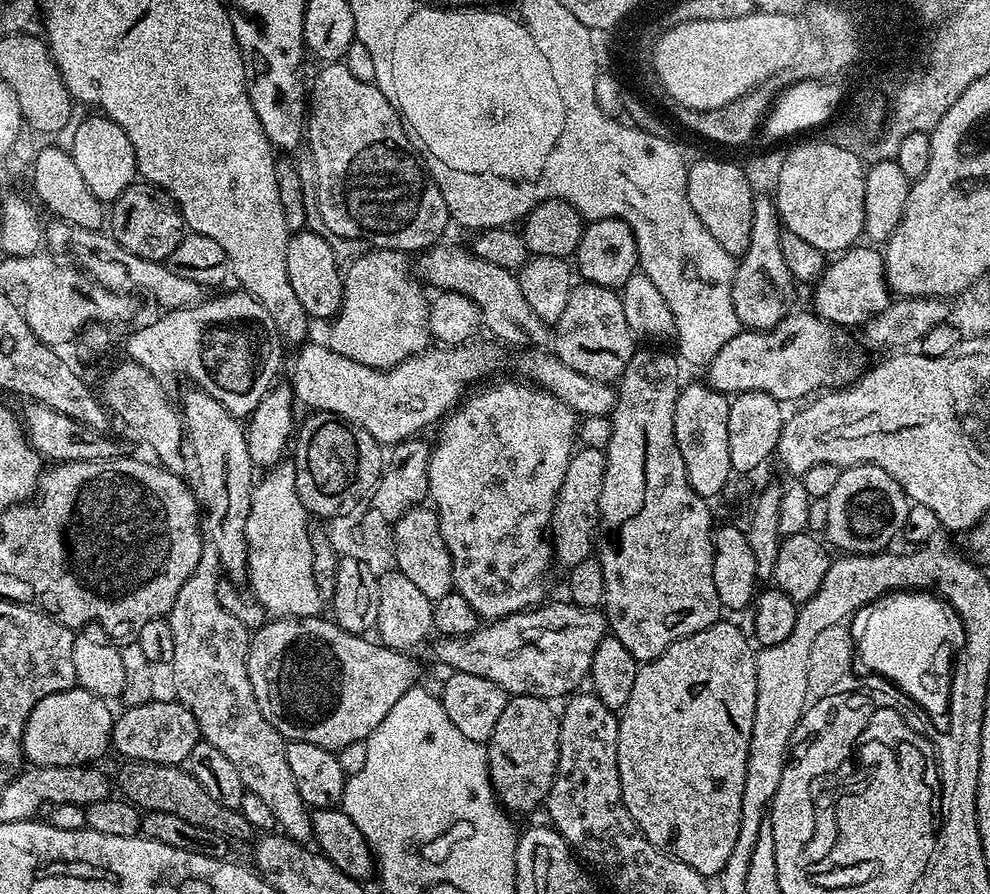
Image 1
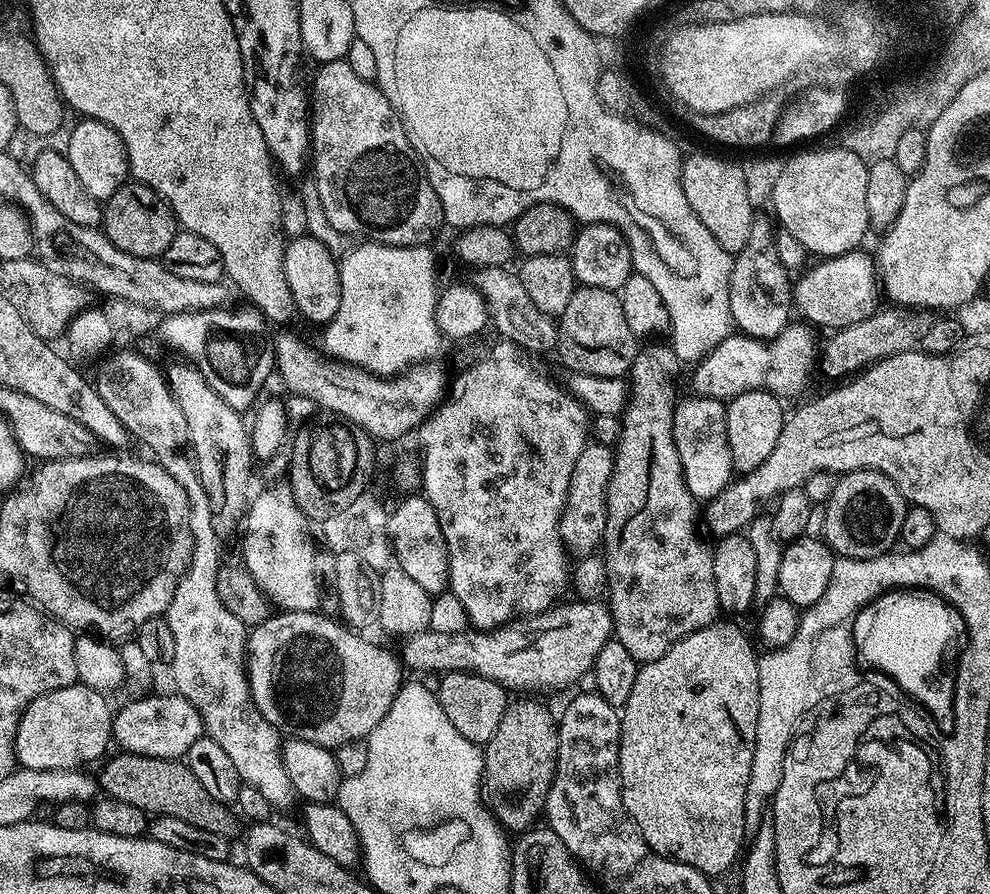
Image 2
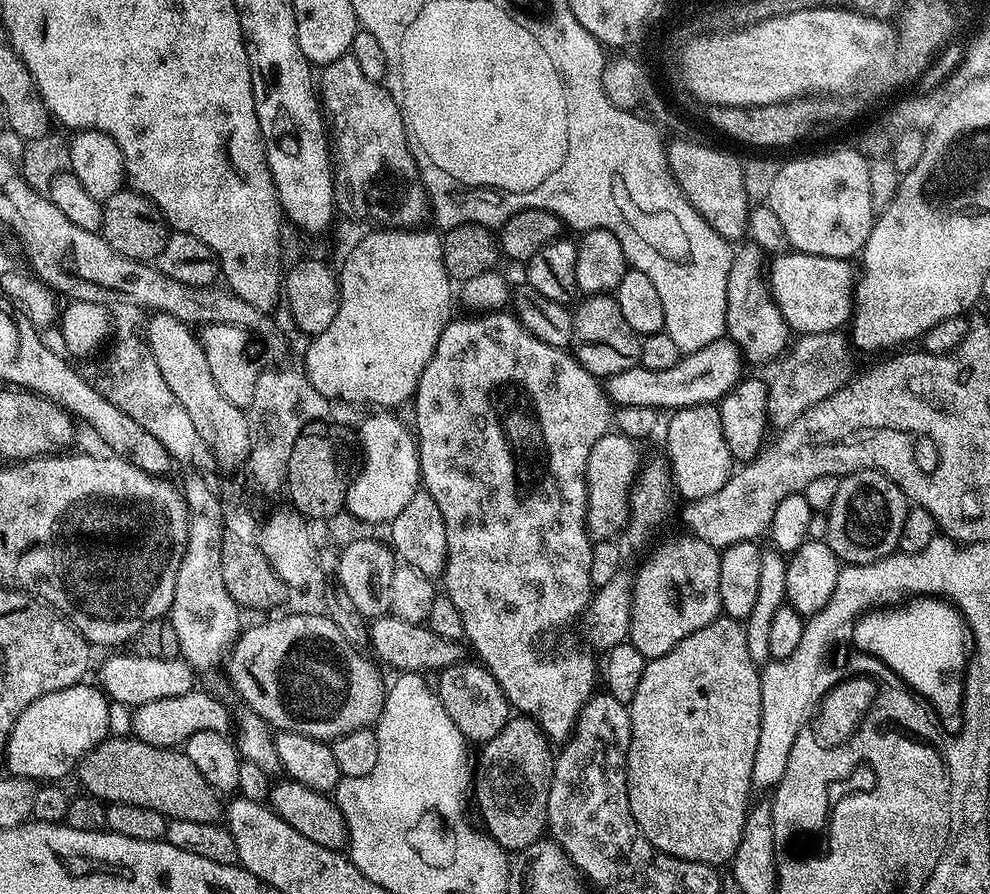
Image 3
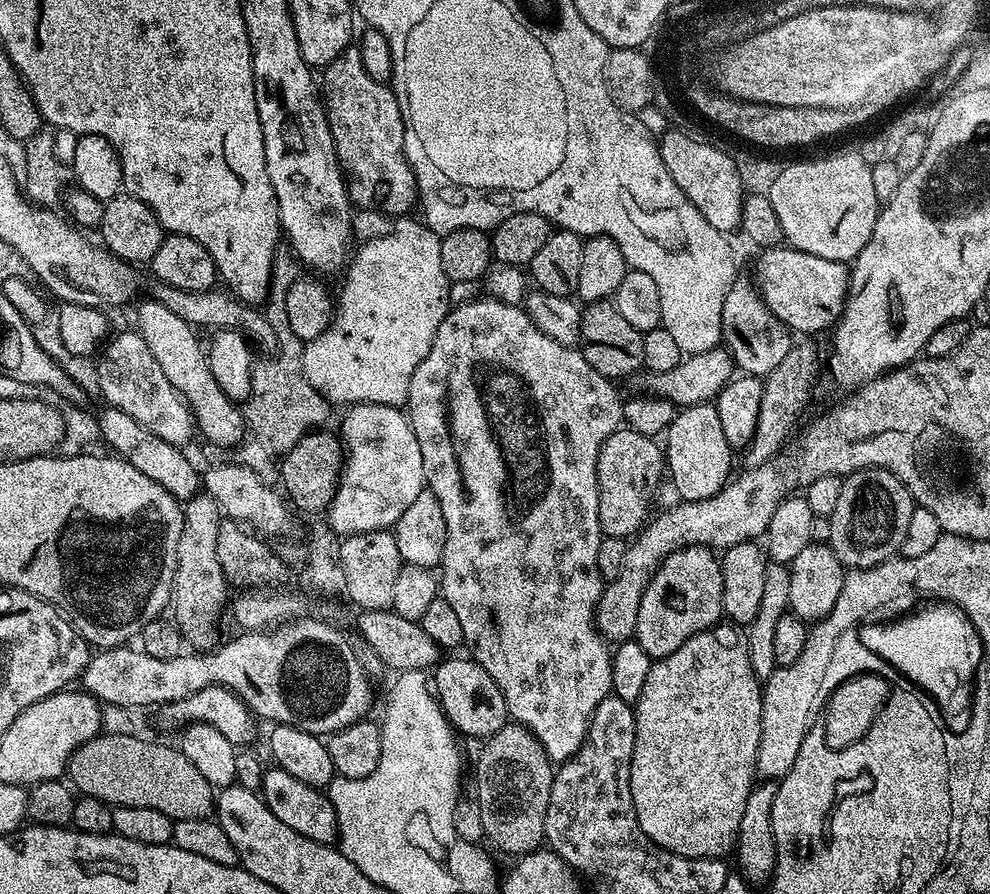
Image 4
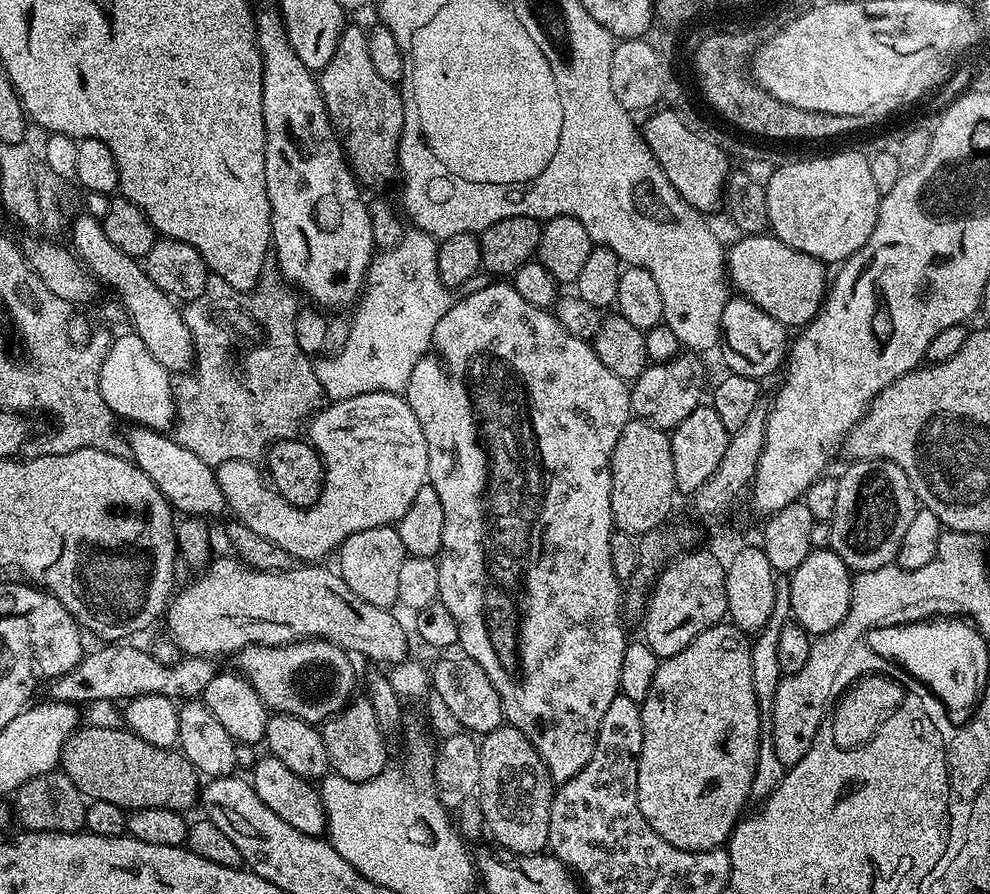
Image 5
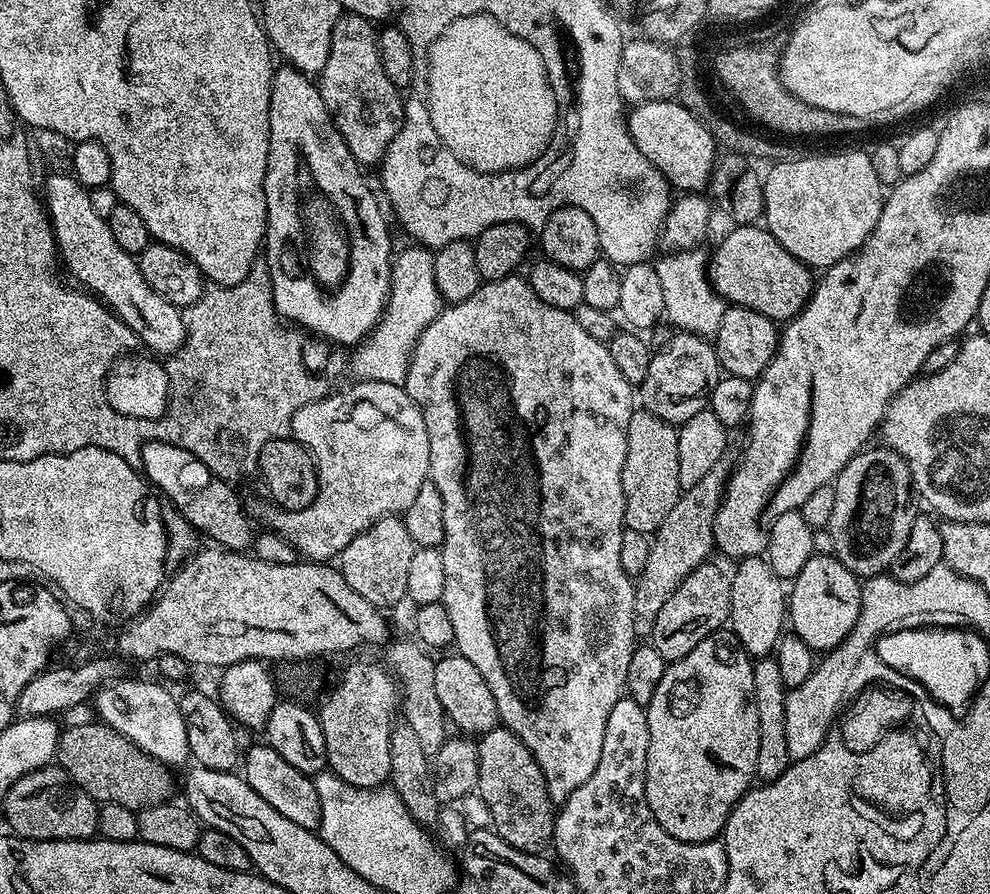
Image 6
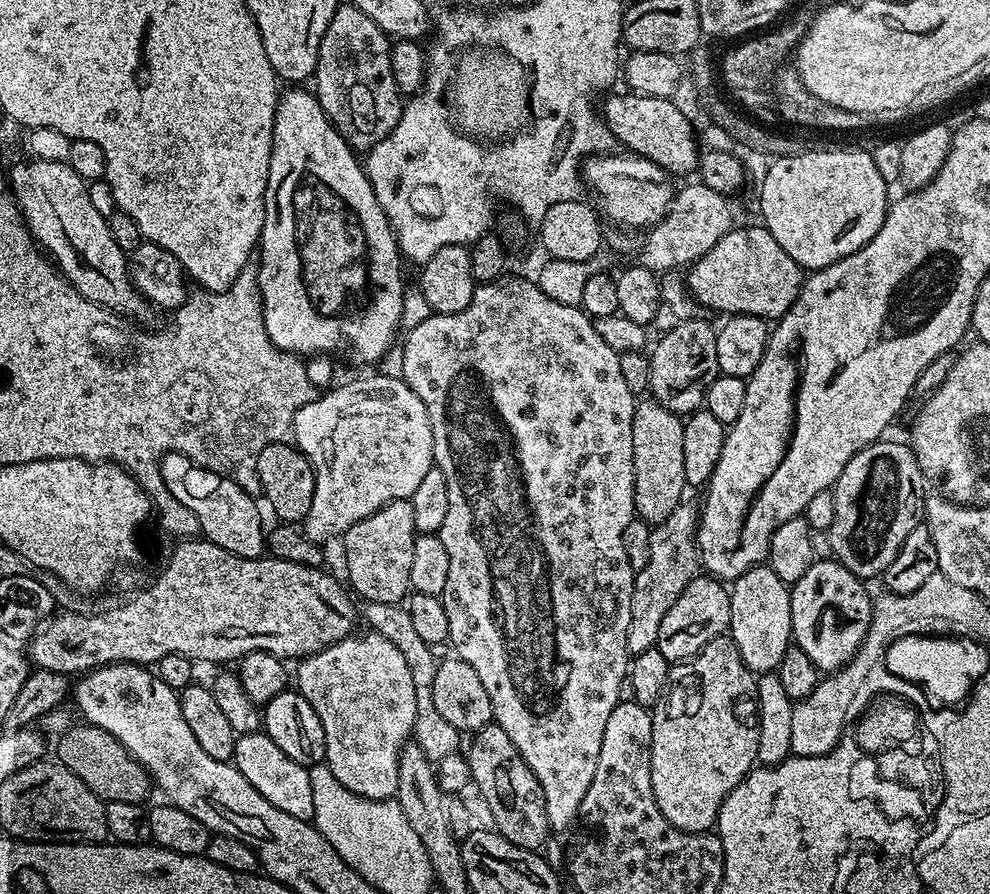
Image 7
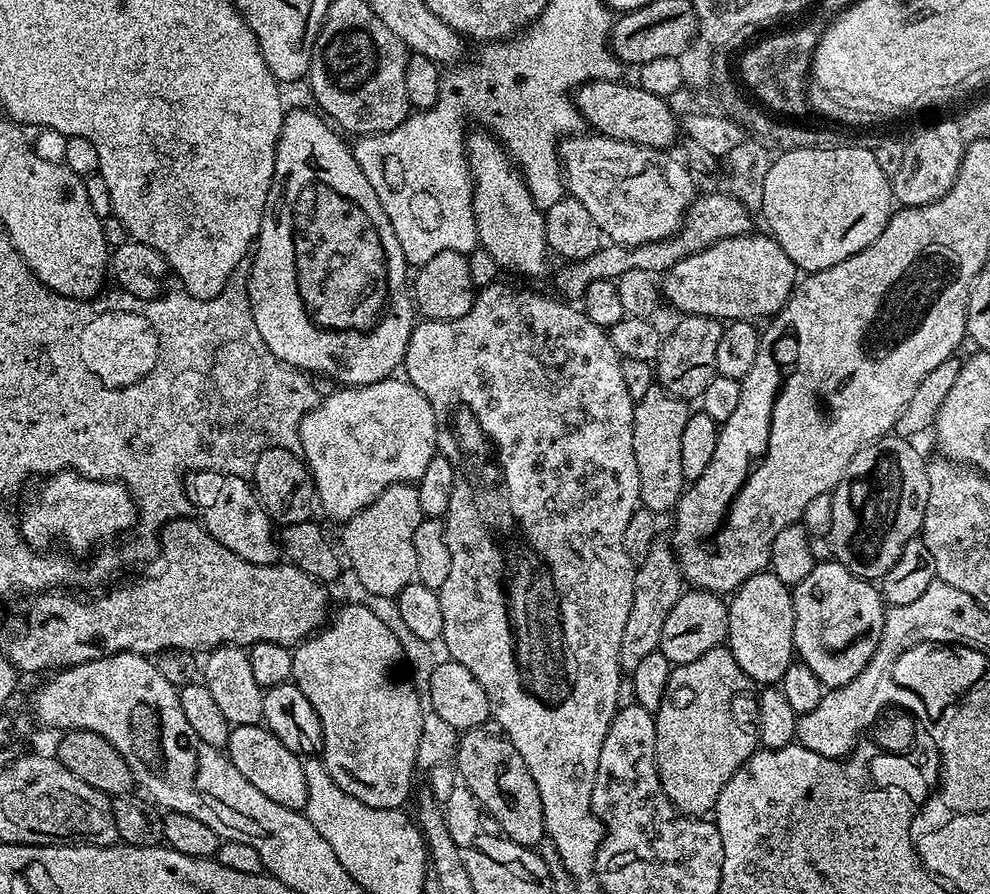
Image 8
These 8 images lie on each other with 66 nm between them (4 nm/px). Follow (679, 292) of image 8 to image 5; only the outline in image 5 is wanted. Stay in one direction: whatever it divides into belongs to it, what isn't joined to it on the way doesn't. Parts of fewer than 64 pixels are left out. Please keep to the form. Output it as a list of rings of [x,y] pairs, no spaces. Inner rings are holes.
[[[744,234],[739,239],[726,252],[726,275],[731,287],[789,329],[799,330],[813,320],[824,305],[830,283],[825,261],[802,254],[771,234]]]

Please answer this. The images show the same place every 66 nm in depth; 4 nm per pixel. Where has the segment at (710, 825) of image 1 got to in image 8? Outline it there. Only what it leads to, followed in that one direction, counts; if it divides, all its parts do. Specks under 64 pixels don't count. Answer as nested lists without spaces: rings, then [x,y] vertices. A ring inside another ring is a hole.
[[[726,646],[711,648],[710,650],[706,650],[706,654],[702,654],[702,658],[694,658],[694,662],[686,662],[685,664],[678,664],[673,667],[672,673],[670,674],[670,682],[666,682],[666,694],[662,694],[662,706],[654,713],[656,717],[656,769],[660,775],[662,790],[666,794],[666,798],[670,798],[672,805],[676,807],[683,816],[700,818],[705,814],[711,813],[718,802],[718,794],[722,794],[722,786],[726,786],[726,782],[730,782],[733,774],[748,761],[753,752],[757,751],[757,695],[757,685],[753,684],[752,679],[744,673],[742,666],[738,666],[734,654]]]

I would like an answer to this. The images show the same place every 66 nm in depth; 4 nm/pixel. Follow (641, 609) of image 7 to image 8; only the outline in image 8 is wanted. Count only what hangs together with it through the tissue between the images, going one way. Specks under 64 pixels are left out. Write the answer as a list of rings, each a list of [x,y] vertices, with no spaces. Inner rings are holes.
[[[667,543],[653,544],[650,554],[646,554],[644,561],[636,568],[634,602],[630,606],[630,618],[626,618],[626,627],[622,629],[622,643],[618,646],[618,662],[625,673],[631,674],[646,654],[659,649],[666,614],[670,614],[674,602],[678,602],[681,591],[682,573],[676,553]]]

